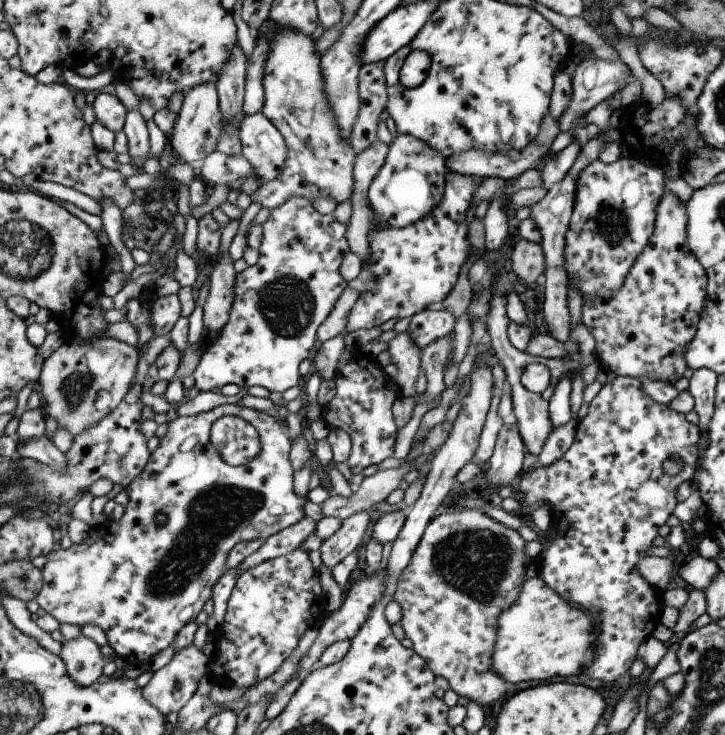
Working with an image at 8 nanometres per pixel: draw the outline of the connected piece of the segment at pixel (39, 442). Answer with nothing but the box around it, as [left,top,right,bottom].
[18,435,68,473]

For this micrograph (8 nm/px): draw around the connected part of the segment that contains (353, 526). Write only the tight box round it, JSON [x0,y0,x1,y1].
[319,511,371,570]

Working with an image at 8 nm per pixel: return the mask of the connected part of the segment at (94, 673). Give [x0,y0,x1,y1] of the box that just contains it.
[60,635,107,687]

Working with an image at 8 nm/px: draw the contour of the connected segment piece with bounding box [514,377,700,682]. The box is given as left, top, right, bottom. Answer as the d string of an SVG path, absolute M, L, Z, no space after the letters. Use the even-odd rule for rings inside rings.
M616 377L612 382L599 388L595 399L589 404L588 413L584 419L579 420L578 432L575 444L558 462L545 467L539 463L535 464L529 470L523 472L521 478L516 483L515 490L519 500L522 502L523 510L530 514L539 508L551 508L554 515L553 536L549 536L544 551L541 550L539 578L541 578L551 589L554 589L563 600L570 606L585 612L594 625L595 647L594 660L585 665L581 671L581 677L597 679L601 682L611 682L617 680L621 674L625 674L635 658L635 650L639 644L643 644L653 632L653 628L660 624L660 615L662 614L663 601L658 589L649 585L643 576L637 571L636 565L642 560L647 549L652 546L653 540L658 536L657 530L667 522L676 505L675 492L681 482L691 480L696 468L696 461L699 456L698 444L700 442L699 428L687 422L682 413L669 410L667 405L661 405L645 396L642 392L641 380L635 377ZM674 459L681 465L681 471L675 476L669 476L663 472L662 464L665 460Z

